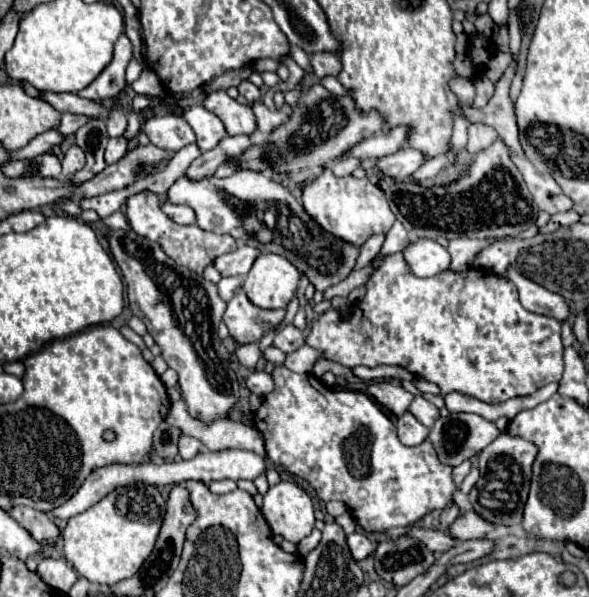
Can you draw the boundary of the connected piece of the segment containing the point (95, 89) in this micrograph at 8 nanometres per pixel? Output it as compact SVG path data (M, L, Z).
M121 35L119 41L115 43L111 63L99 73L99 77L89 87L79 91L79 95L93 101L107 101L119 97L119 93L127 87L125 69L129 61L131 61L131 43L125 35Z

